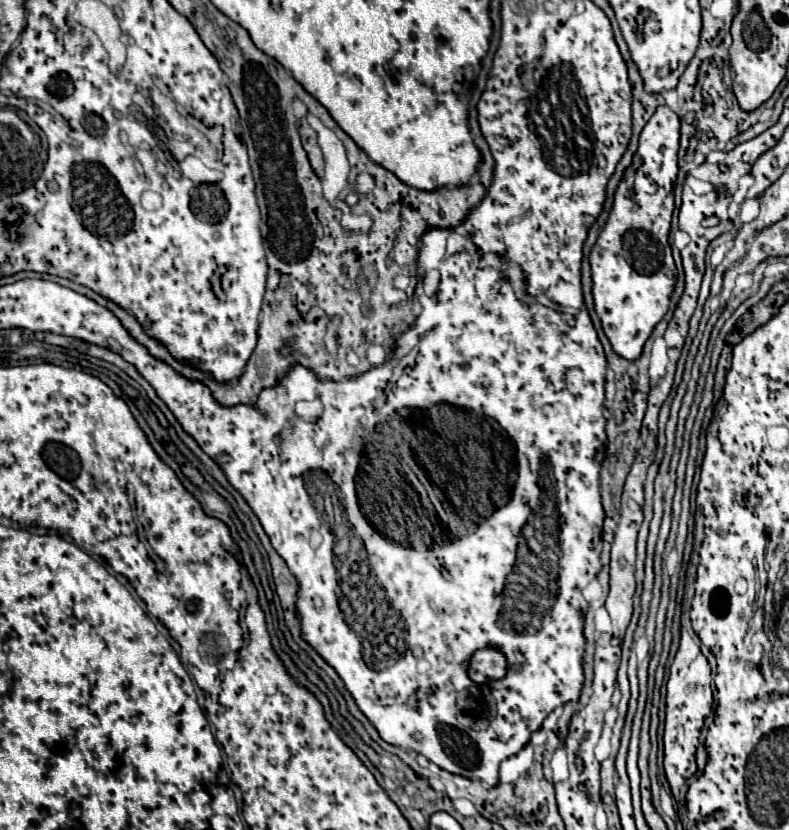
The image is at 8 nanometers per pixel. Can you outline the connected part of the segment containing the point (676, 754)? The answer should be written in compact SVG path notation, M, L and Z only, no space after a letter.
M681 630L680 645L676 659L670 667L670 679L666 683L668 697L666 697L666 731L664 731L664 770L675 798L680 796L680 789L686 785L688 779L695 776L696 749L700 745L700 731L706 717L714 709L714 697L712 697L712 677L710 677L710 665L708 659L702 655L698 643L685 630Z

